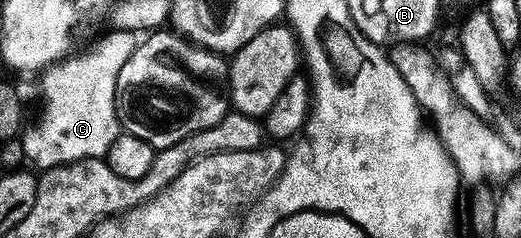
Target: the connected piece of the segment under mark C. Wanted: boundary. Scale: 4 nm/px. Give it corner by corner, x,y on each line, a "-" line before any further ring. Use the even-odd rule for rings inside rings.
142,29
118,30
95,51
75,59
64,59
42,74
44,113
39,117
39,126
27,129
21,137
24,158
32,161
30,164
36,170
52,169
90,157
106,158
113,139
121,132
115,110
117,75
121,75
121,67
125,67
129,55
133,55
144,36

